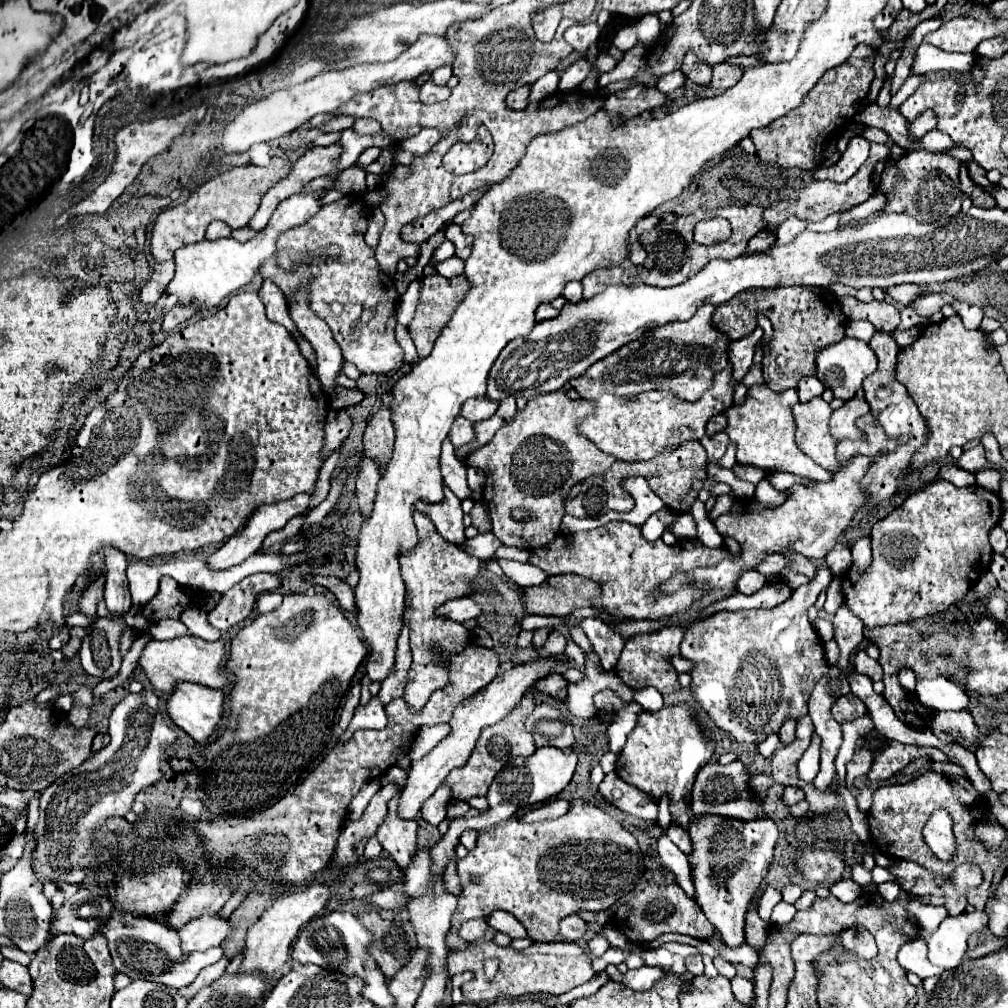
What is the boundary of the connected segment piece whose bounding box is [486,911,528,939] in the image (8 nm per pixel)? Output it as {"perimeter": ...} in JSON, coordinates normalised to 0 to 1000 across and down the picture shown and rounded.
{"perimeter":[[[490,904],[482,914],[484,914],[486,920],[490,920],[492,924],[498,924],[502,928],[506,928],[508,932],[522,932],[524,930],[520,918],[516,918],[516,914],[512,914],[512,910],[508,910],[508,906]]]}

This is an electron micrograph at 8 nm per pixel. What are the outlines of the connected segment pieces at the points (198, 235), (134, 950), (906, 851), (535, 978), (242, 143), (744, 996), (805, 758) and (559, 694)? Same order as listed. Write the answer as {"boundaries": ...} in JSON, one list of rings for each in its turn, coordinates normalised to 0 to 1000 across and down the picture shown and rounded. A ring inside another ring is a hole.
{"boundaries":[[[[272,158],[268,164],[264,166],[256,166],[256,164],[244,164],[244,166],[232,166],[222,174],[216,174],[208,180],[204,180],[202,184],[198,184],[185,201],[181,203],[173,203],[163,207],[157,217],[153,219],[151,225],[151,241],[149,241],[149,251],[153,255],[151,261],[151,279],[141,285],[139,289],[139,299],[153,303],[161,293],[163,287],[167,285],[167,279],[171,279],[173,275],[173,251],[175,247],[183,245],[183,243],[190,243],[196,239],[202,239],[204,227],[210,219],[218,217],[222,221],[226,221],[230,227],[238,227],[244,225],[246,219],[250,217],[250,213],[256,209],[258,205],[258,197],[262,195],[262,191],[274,184],[280,176],[286,174],[290,162],[282,160],[282,158]]],[[[113,902],[109,906],[109,912],[99,920],[99,926],[107,932],[109,947],[117,965],[127,967],[129,971],[145,971],[145,973],[169,977],[173,981],[187,979],[202,959],[218,953],[218,949],[222,947],[220,939],[210,939],[202,945],[185,947],[179,941],[179,932],[175,922],[167,922],[163,914],[153,914],[147,910],[125,912],[125,906],[121,906],[119,902]]],[[[915,767],[913,771],[901,775],[901,777],[887,777],[887,779],[875,779],[869,783],[869,789],[867,789],[867,797],[861,805],[861,816],[863,816],[863,834],[879,848],[887,850],[887,852],[899,852],[899,854],[907,854],[923,864],[931,864],[931,866],[944,866],[946,860],[954,858],[954,856],[968,856],[974,866],[976,866],[976,874],[972,880],[964,882],[958,886],[960,890],[960,896],[966,898],[968,902],[976,902],[980,890],[982,890],[982,876],[984,876],[984,866],[988,864],[990,860],[990,852],[988,852],[988,846],[980,846],[976,842],[976,838],[964,834],[962,826],[968,818],[968,811],[966,809],[974,809],[976,811],[976,797],[972,799],[954,799],[946,787],[944,787],[944,781],[942,781],[942,773],[937,771],[937,769],[931,769],[931,767]],[[933,801],[938,801],[942,803],[942,809],[946,811],[946,826],[948,826],[948,832],[950,832],[950,844],[948,844],[948,852],[944,856],[935,856],[931,854],[931,850],[921,842],[921,838],[917,836],[915,832],[915,820],[917,816],[921,814],[921,811],[925,809],[927,803],[933,803]]],[[[490,934],[466,936],[462,941],[450,943],[444,947],[444,965],[454,967],[466,963],[470,969],[468,973],[458,977],[458,985],[462,993],[476,995],[476,993],[494,993],[502,989],[518,989],[526,985],[544,985],[544,987],[558,987],[571,977],[577,977],[589,969],[585,959],[583,945],[577,943],[575,938],[563,934],[550,934],[550,936],[528,936],[522,943],[512,943],[510,939],[496,939]],[[484,949],[492,949],[496,953],[496,961],[492,969],[484,975],[478,965],[478,953]]],[[[419,35],[409,47],[405,47],[395,59],[385,63],[361,63],[353,66],[345,66],[339,70],[323,70],[317,72],[304,82],[274,90],[250,104],[246,104],[230,122],[222,126],[222,152],[240,152],[246,150],[252,142],[276,138],[286,134],[300,124],[304,124],[315,112],[333,110],[337,104],[347,100],[351,94],[359,90],[369,90],[377,84],[393,84],[397,80],[411,80],[419,72],[429,72],[438,64],[448,64],[448,57],[452,55],[448,43],[440,35]]],[[[728,969],[724,975],[726,975],[726,985],[728,985],[728,989],[732,993],[742,995],[748,989],[748,977],[746,977],[746,973],[742,973],[738,969]]],[[[808,729],[802,745],[796,749],[792,757],[792,771],[800,777],[806,777],[812,767],[812,759],[813,759],[813,731]]],[[[546,668],[546,670],[542,670],[540,674],[532,676],[530,682],[532,682],[534,686],[544,688],[544,689],[548,689],[550,693],[554,693],[554,695],[560,697],[562,691],[563,691],[563,678],[565,678],[565,676],[562,676],[558,670]]]]}

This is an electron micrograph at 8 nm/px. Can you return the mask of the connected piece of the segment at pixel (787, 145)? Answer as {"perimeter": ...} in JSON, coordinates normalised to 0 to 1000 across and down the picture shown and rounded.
{"perimeter":[[[851,45],[845,51],[845,57],[837,61],[837,64],[821,68],[821,72],[813,76],[813,80],[798,96],[794,106],[786,108],[786,112],[780,112],[758,128],[748,128],[744,132],[744,138],[748,140],[754,158],[760,162],[772,162],[774,166],[792,166],[802,170],[810,168],[815,158],[817,140],[823,136],[823,132],[837,126],[851,112],[855,100],[859,98],[867,78],[867,55],[869,49]]]}

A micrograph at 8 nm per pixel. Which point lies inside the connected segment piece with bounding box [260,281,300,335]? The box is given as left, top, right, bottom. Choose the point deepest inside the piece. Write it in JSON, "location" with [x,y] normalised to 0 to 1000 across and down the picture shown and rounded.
{"location":[275,309]}

